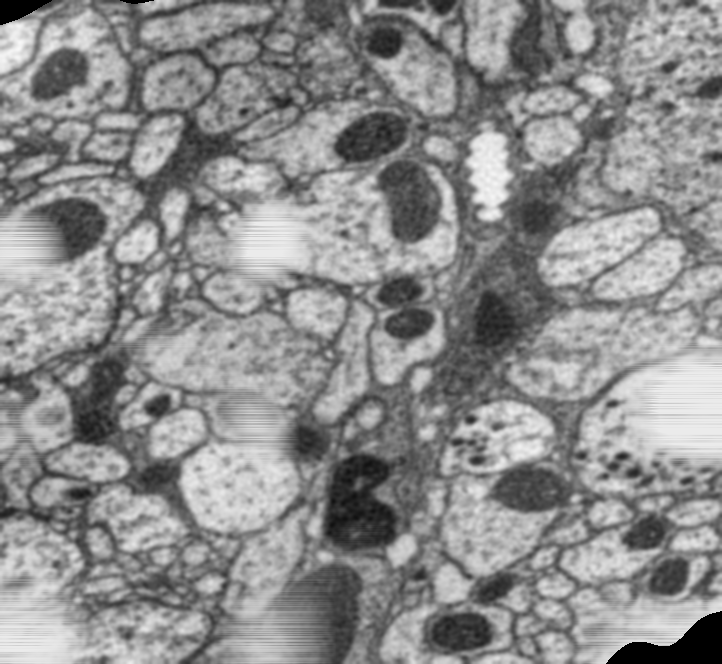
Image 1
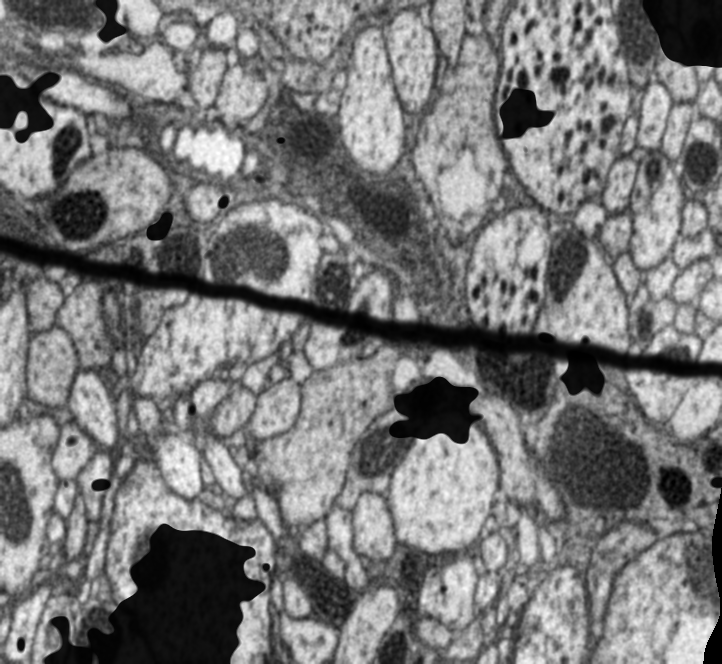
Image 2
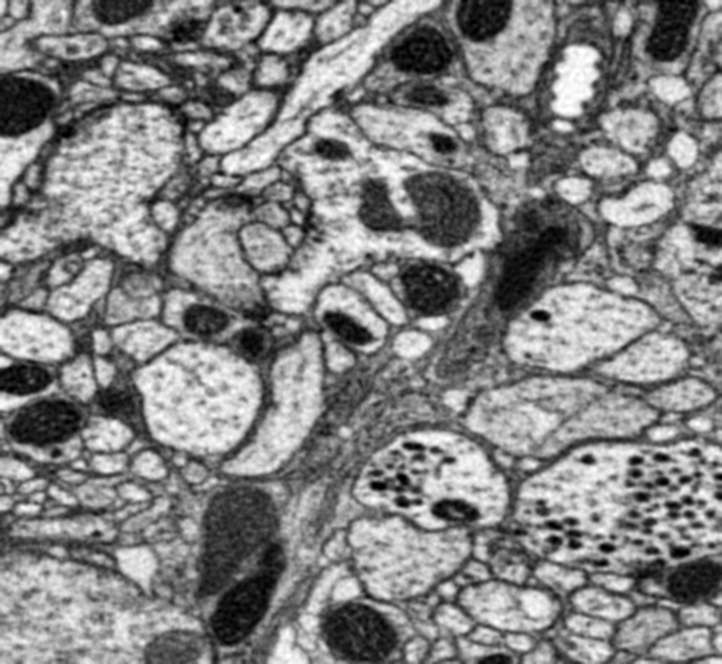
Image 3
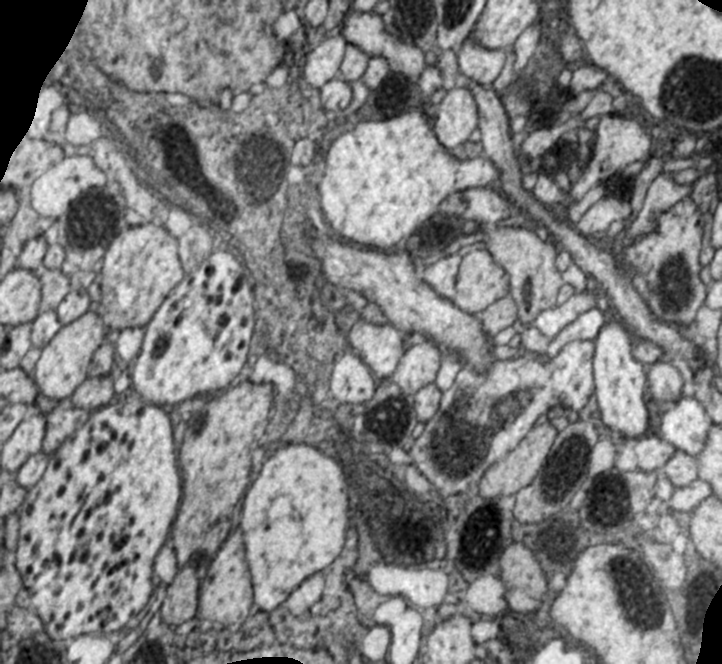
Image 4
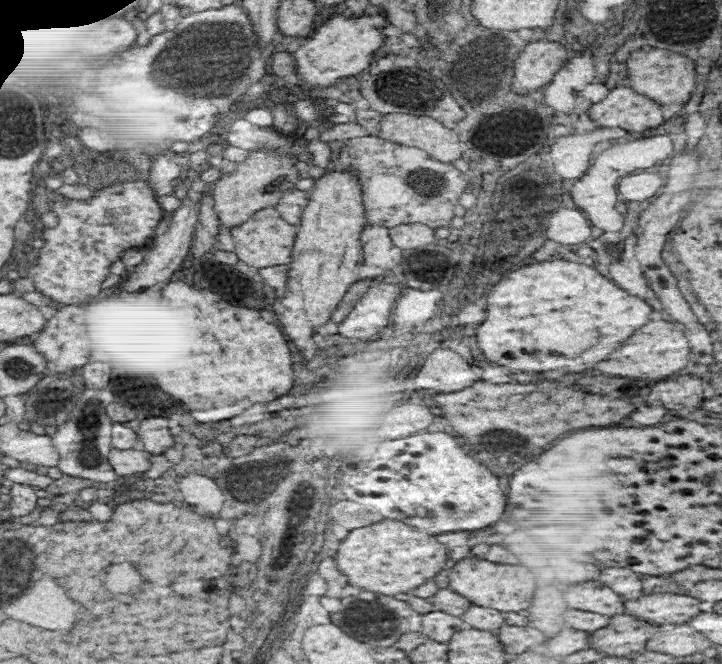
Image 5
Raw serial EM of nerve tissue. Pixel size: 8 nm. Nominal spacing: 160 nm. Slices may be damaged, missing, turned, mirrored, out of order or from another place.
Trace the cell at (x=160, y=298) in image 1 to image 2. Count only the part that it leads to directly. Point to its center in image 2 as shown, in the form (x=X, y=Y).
(x=228, y=475)

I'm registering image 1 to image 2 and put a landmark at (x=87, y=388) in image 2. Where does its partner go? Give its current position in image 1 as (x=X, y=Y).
(x=180, y=108)

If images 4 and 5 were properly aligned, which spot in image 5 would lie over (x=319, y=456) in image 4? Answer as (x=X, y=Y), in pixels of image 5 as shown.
(x=491, y=322)

